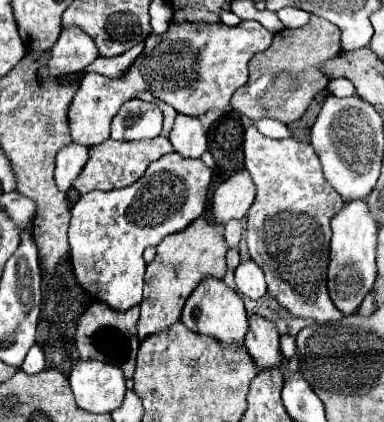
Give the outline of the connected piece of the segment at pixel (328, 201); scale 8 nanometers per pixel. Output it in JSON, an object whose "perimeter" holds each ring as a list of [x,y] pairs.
{"perimeter":[[[252,124],[248,130],[246,130],[246,136],[244,136],[244,166],[246,170],[250,172],[252,180],[254,180],[254,186],[256,186],[256,200],[254,204],[250,206],[248,210],[248,216],[246,216],[246,244],[248,244],[248,254],[250,258],[264,270],[266,274],[266,282],[268,282],[268,294],[270,298],[274,298],[284,310],[288,310],[290,316],[294,318],[312,318],[314,322],[318,324],[326,324],[326,322],[334,322],[334,320],[342,320],[344,314],[332,304],[330,296],[328,296],[328,290],[326,290],[326,266],[328,266],[328,252],[330,252],[330,220],[334,218],[334,214],[344,206],[344,200],[342,196],[326,182],[324,174],[322,174],[322,168],[320,168],[320,160],[314,152],[314,148],[308,144],[308,142],[300,142],[300,140],[294,140],[294,138],[286,138],[286,140],[274,140],[274,138],[268,138],[264,134],[258,132],[258,128]]]}

